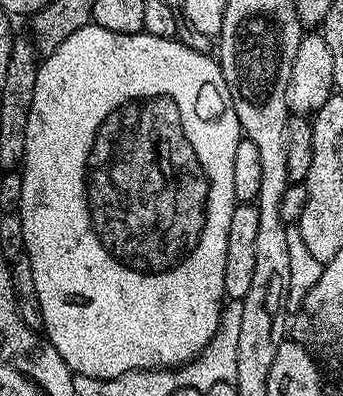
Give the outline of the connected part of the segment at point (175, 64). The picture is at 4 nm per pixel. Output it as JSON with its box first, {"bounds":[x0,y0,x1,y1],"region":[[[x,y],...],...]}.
{"bounds":[18,24,242,378],"region":[[[95,24],[84,26],[80,31],[74,32],[69,39],[62,41],[56,51],[39,63],[34,84],[34,104],[30,104],[28,123],[26,124],[26,144],[24,145],[24,160],[22,163],[22,200],[18,213],[22,220],[22,240],[24,251],[34,276],[34,292],[42,308],[43,337],[56,351],[58,356],[68,365],[73,375],[81,374],[91,378],[113,378],[122,376],[131,370],[155,370],[157,368],[179,368],[195,359],[214,335],[220,326],[220,311],[226,302],[224,292],[224,273],[226,272],[226,236],[230,236],[230,216],[237,206],[234,196],[234,148],[238,148],[242,131],[240,121],[232,107],[232,97],[226,88],[226,80],[220,71],[219,61],[215,57],[207,58],[207,53],[191,50],[183,41],[173,38],[159,38],[145,32],[139,34],[115,34],[106,28]]]}

